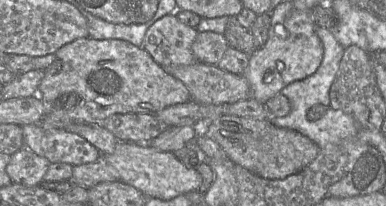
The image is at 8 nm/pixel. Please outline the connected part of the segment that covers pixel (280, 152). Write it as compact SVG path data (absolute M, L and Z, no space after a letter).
M222 114L211 119L205 127L205 134L215 140L235 165L242 166L266 179L279 180L296 174L307 167L320 153L320 148L307 136L291 129L273 125L269 119Z

